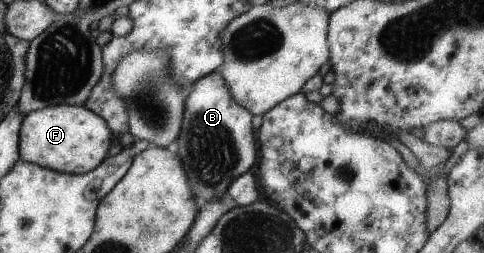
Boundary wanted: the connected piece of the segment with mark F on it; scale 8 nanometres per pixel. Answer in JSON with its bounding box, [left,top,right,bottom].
[19,104,113,175]

